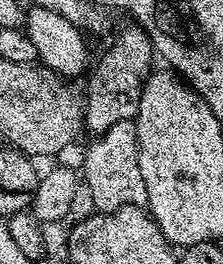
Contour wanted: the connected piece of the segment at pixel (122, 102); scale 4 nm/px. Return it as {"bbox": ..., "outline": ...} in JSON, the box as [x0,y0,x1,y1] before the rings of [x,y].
{"bbox":[83,24,154,136],"outline":[[[127,24],[116,34],[116,39],[108,46],[108,51],[96,62],[96,67],[91,67],[92,75],[88,78],[88,98],[83,99],[84,104],[84,130],[92,136],[99,136],[105,130],[114,128],[114,124],[122,124],[122,120],[135,119],[138,112],[138,104],[142,100],[142,88],[146,75],[153,69],[152,54],[154,58],[154,46],[149,31],[143,30],[135,24]]]}

